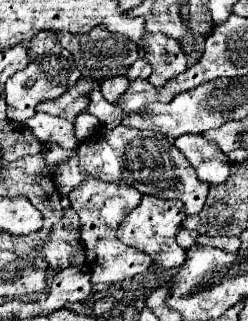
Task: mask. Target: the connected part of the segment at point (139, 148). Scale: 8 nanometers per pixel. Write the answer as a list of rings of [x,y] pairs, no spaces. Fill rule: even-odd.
[[[97,129],[85,143],[77,147],[77,155],[63,161],[55,173],[53,183],[61,197],[67,197],[73,187],[79,187],[85,175],[93,175],[101,181],[119,183],[125,181],[133,185],[143,195],[153,195],[159,199],[179,199],[185,205],[185,215],[197,215],[209,191],[209,183],[199,181],[193,165],[185,155],[173,147],[173,141],[161,133],[141,131],[141,129]]]

